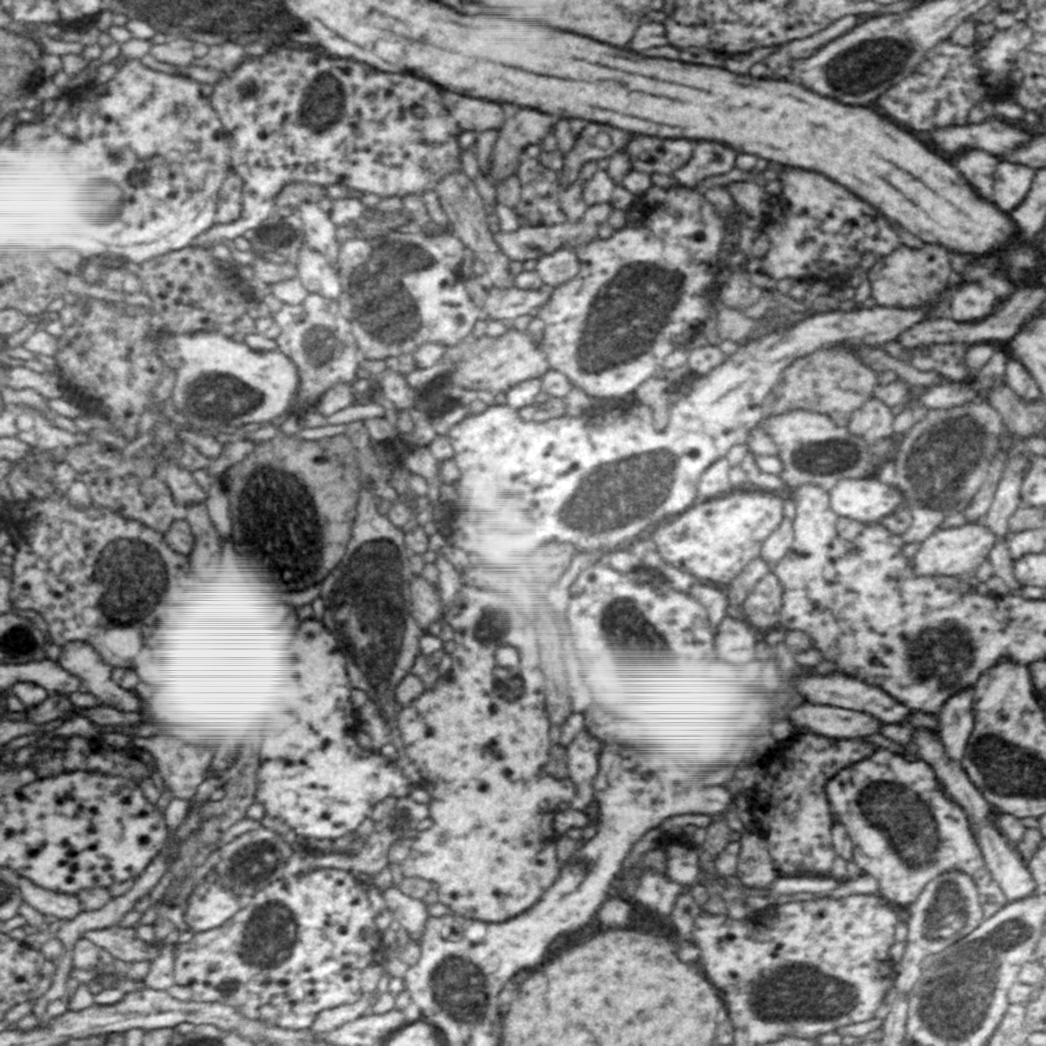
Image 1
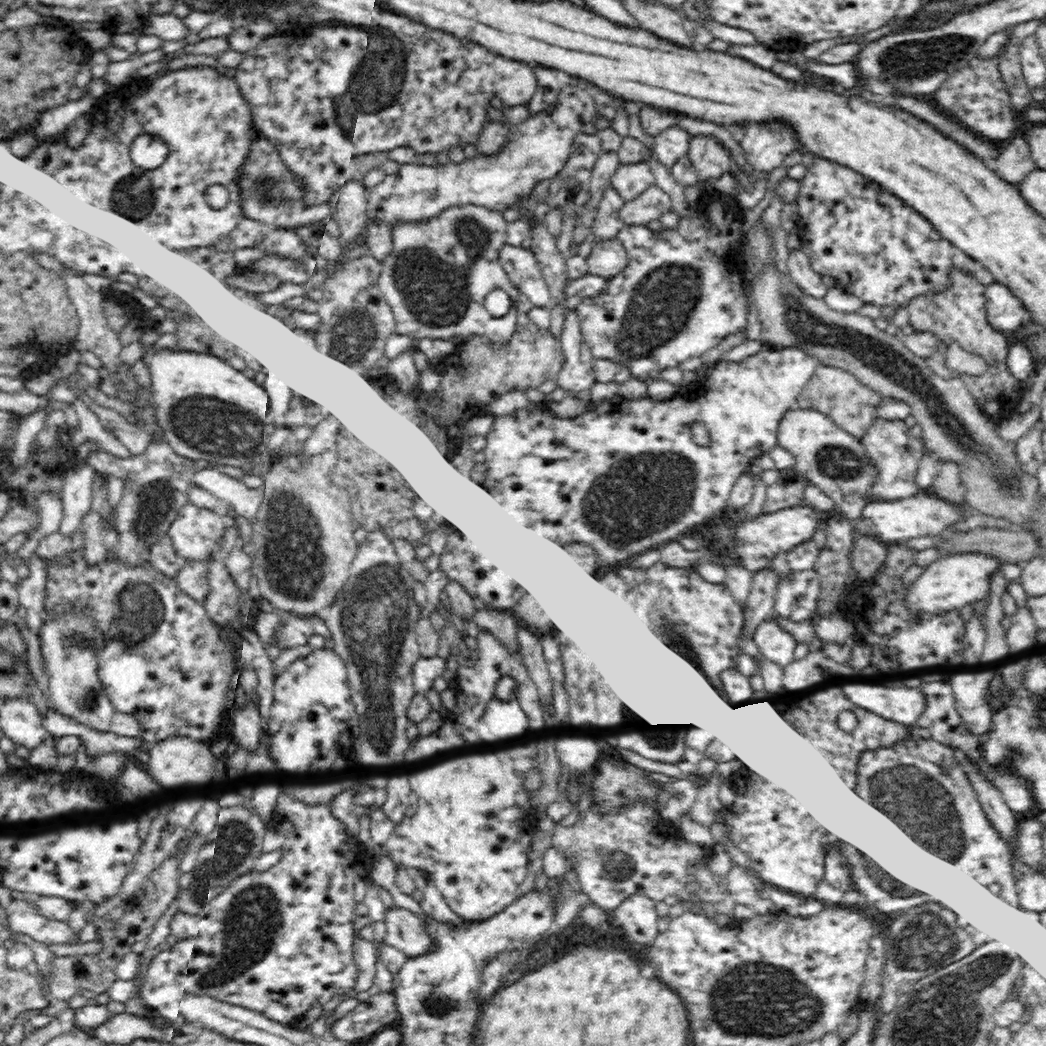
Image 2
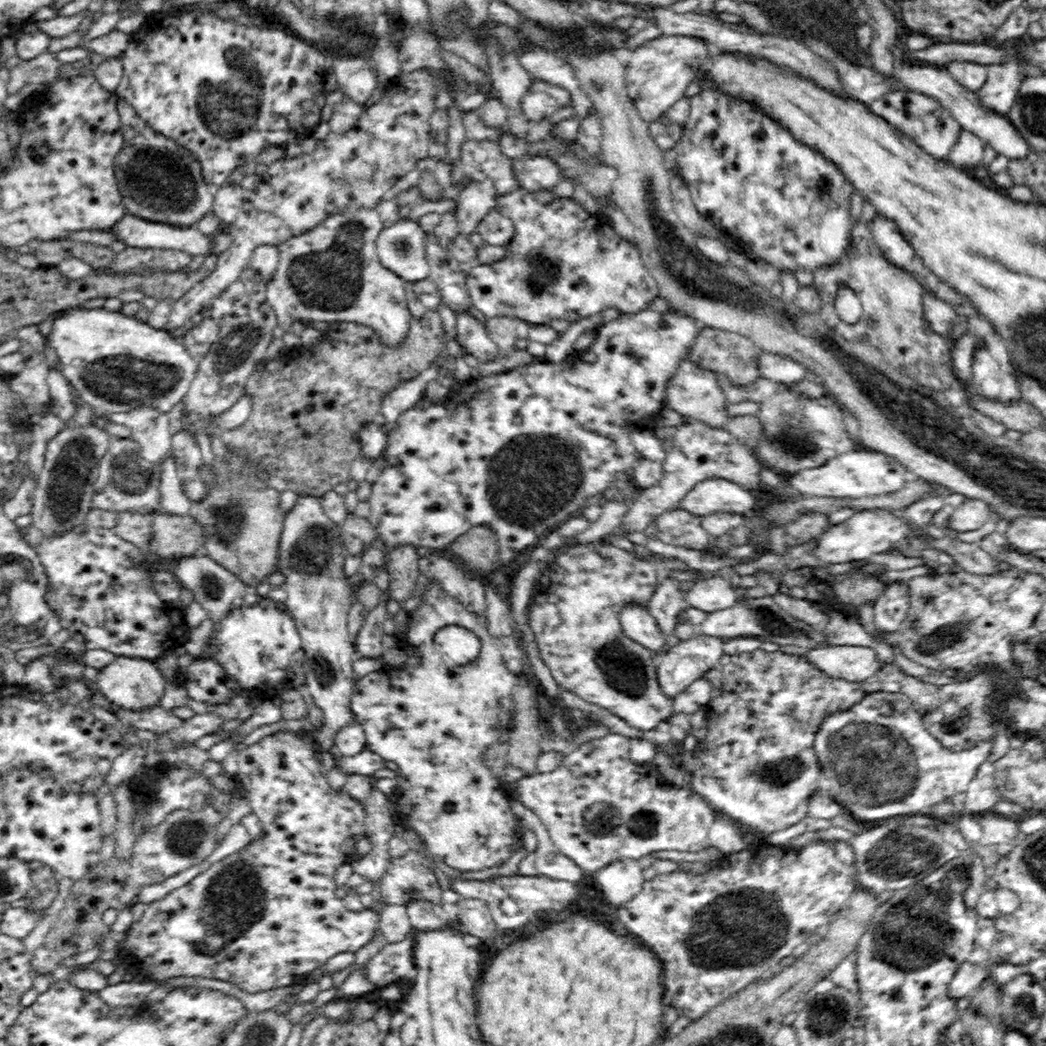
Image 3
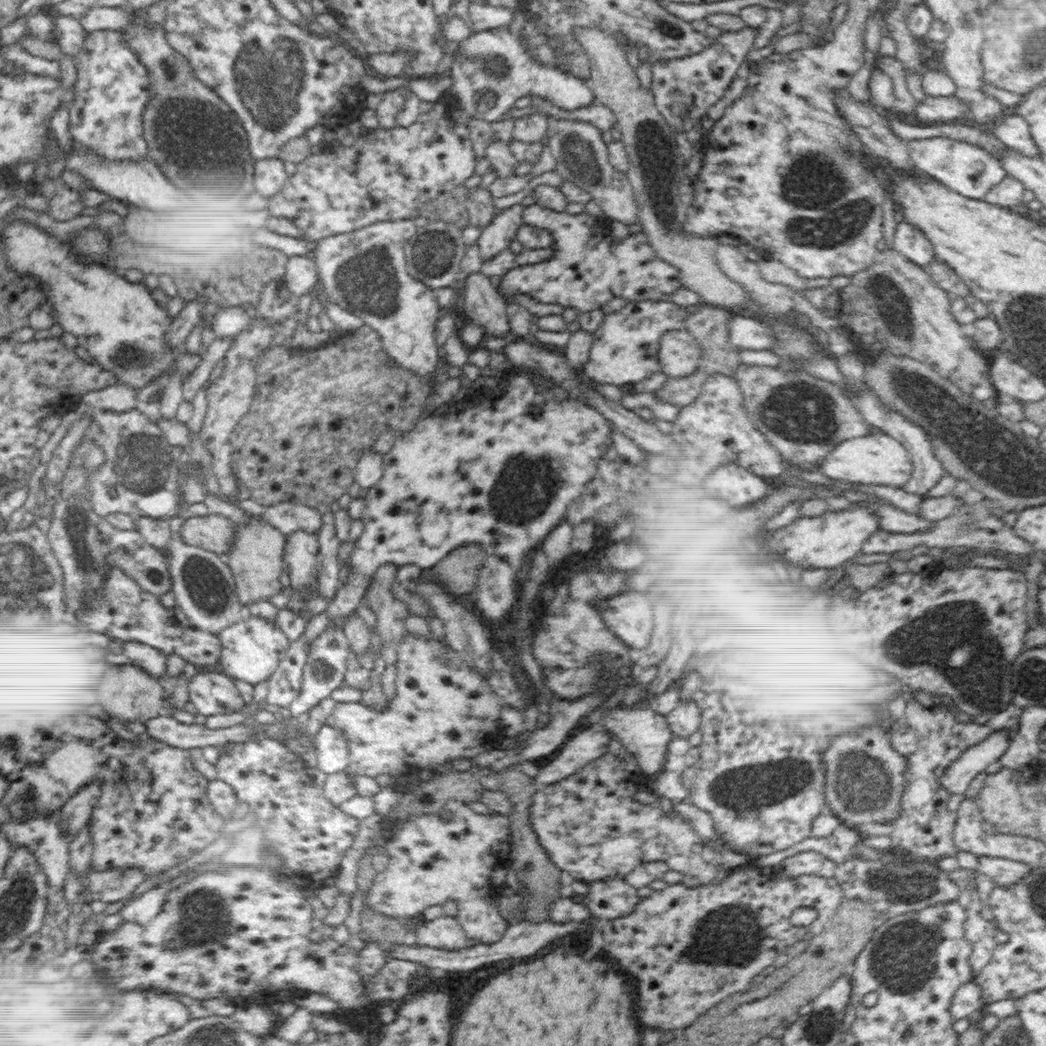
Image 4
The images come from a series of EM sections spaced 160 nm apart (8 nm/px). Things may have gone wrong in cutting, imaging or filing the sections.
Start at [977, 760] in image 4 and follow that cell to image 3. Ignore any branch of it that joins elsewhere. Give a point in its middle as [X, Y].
[882, 763]

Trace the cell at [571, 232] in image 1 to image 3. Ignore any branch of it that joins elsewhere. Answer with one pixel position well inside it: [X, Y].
[538, 173]

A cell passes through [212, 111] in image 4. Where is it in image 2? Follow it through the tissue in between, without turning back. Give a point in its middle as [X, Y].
[271, 195]

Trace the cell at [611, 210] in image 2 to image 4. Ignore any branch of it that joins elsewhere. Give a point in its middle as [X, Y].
[496, 238]

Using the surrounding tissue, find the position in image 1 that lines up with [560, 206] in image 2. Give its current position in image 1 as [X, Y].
[519, 234]

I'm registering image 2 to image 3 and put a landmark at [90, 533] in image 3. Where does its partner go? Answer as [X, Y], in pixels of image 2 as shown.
[162, 602]

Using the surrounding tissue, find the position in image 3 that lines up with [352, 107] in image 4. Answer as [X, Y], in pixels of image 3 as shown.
[305, 114]

